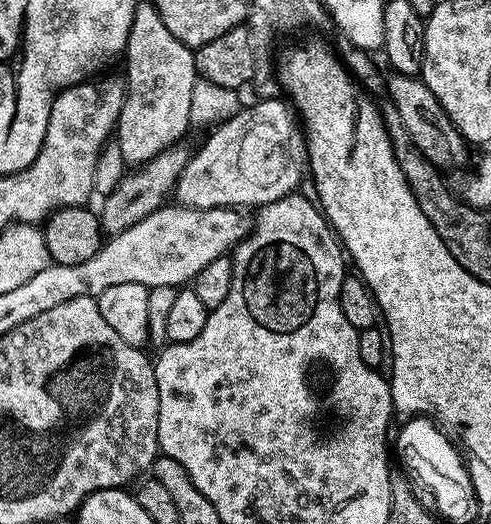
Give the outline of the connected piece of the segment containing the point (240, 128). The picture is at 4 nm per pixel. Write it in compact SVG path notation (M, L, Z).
M282 98L280 99L263 99L252 107L244 106L236 115L222 120L212 130L216 131L200 145L196 155L194 152L188 158L181 177L175 183L173 195L174 198L179 198L176 200L182 206L193 209L217 209L218 207L258 209L300 190L299 182L305 179L307 154L305 135L292 108Z

